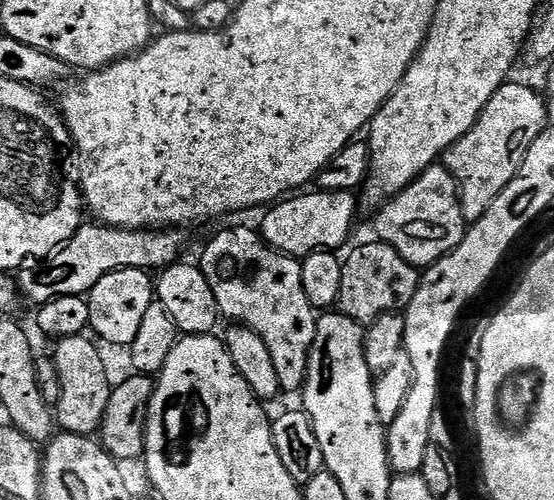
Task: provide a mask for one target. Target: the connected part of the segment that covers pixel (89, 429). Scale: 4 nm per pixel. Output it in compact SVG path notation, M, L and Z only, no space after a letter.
M77 335L71 339L57 340L55 347L58 348L52 351L60 377L60 401L56 408L56 419L61 430L71 435L93 436L101 428L102 418L108 409L112 380L110 381L106 363L98 352L99 344L94 343L89 343L82 335Z

